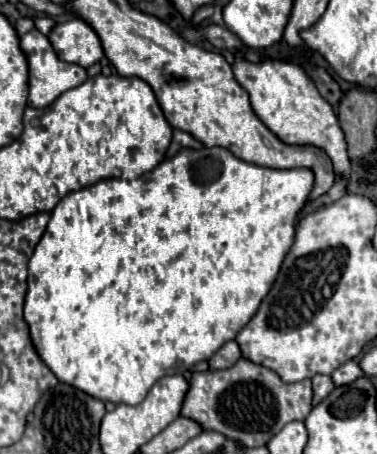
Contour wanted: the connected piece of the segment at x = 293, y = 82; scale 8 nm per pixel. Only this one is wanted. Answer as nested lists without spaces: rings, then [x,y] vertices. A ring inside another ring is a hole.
[[[236,52],[234,56],[234,64],[232,64],[232,74],[236,78],[236,82],[248,92],[250,96],[250,104],[252,110],[256,112],[256,116],[286,144],[312,144],[322,148],[336,170],[336,184],[334,188],[320,196],[320,200],[310,200],[306,204],[306,208],[302,210],[302,214],[314,212],[318,206],[338,200],[344,192],[346,192],[346,184],[348,184],[348,174],[350,174],[350,160],[348,160],[348,150],[346,150],[346,140],[344,140],[344,132],[338,124],[338,118],[332,110],[332,106],[318,94],[314,80],[304,72],[302,66],[286,62],[286,60],[264,60],[258,64],[252,64],[248,60],[244,60],[242,52]]]

